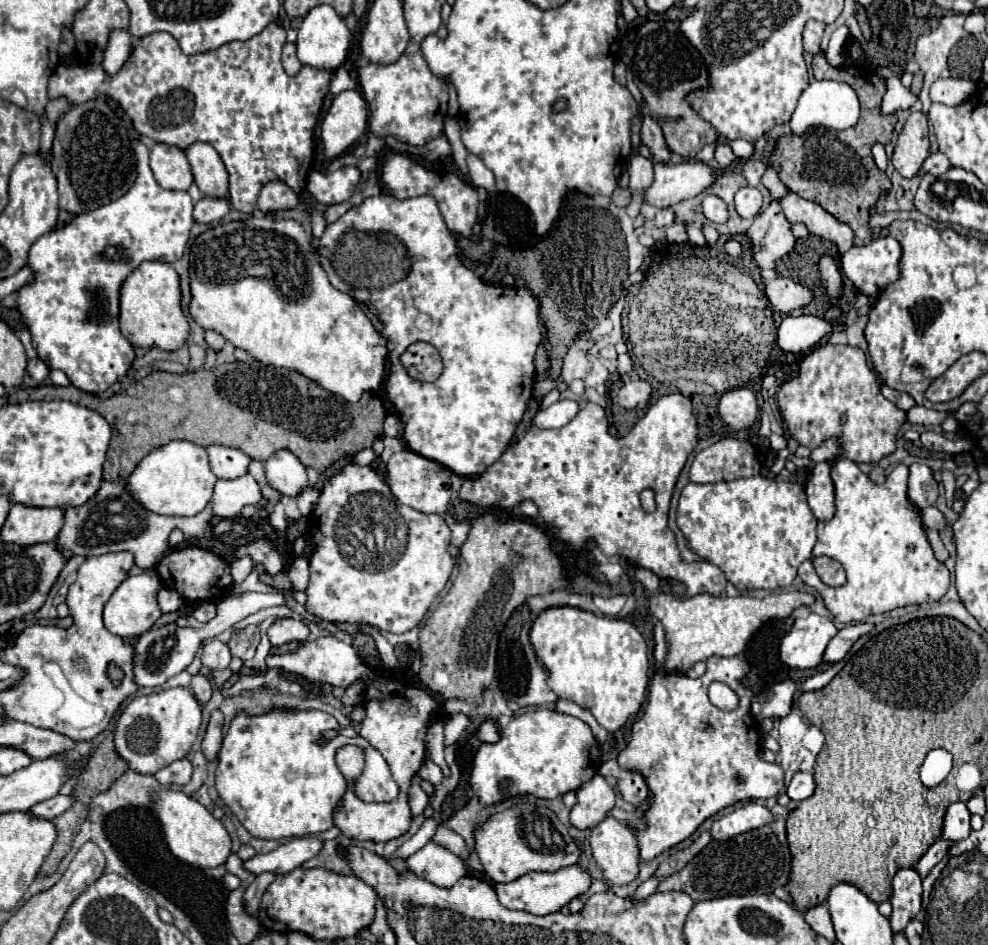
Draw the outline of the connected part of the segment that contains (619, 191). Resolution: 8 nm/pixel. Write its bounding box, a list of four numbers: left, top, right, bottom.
[611,187,631,207]

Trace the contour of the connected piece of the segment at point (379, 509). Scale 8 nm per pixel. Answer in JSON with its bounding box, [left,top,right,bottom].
[305,463,453,633]

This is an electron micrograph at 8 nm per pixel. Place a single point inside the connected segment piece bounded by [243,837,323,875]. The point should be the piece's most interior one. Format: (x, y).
(297, 851)

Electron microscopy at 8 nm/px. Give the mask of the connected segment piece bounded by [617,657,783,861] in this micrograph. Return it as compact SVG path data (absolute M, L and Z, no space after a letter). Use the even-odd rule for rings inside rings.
M709 657L707 671L699 679L691 679L685 673L657 673L647 689L647 701L637 719L631 725L631 739L625 749L621 749L617 761L623 769L637 771L643 775L649 793L653 795L647 811L643 813L645 829L631 829L639 841L641 861L651 861L669 847L689 839L697 827L713 817L717 811L735 805L743 799L767 799L779 795L783 789L783 769L775 763L767 763L759 757L761 733L751 715L753 691L743 683L749 673L749 663L745 657ZM713 681L723 681L739 695L739 707L735 711L723 711L711 705L707 697L707 685Z

